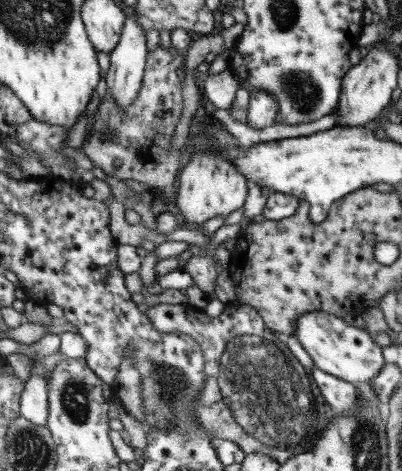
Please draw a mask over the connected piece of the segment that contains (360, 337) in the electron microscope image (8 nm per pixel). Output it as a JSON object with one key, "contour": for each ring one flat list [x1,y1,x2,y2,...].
{"contour":[[312,311,299,316,296,338,314,365,353,385,370,382,385,364,381,347,365,330,348,325,342,318,326,311]]}

